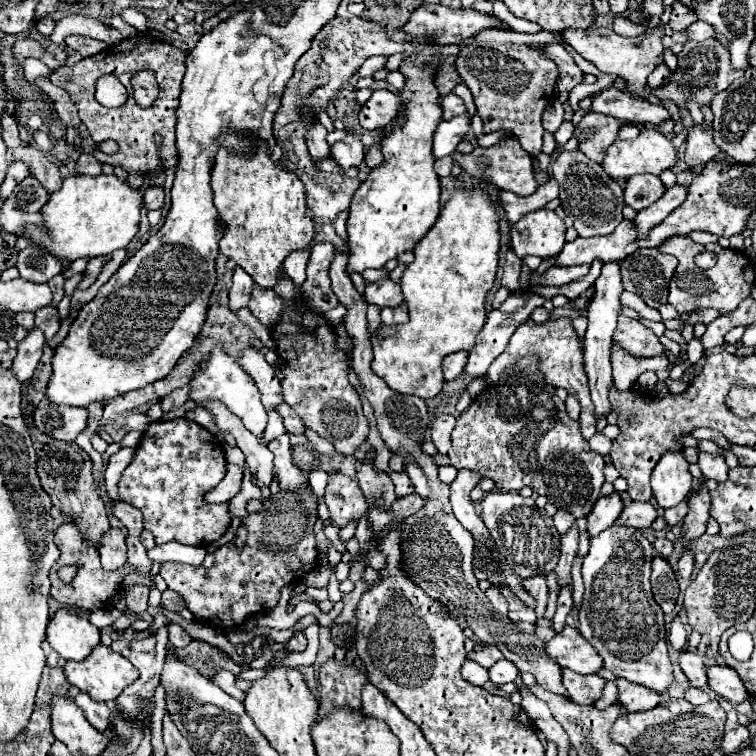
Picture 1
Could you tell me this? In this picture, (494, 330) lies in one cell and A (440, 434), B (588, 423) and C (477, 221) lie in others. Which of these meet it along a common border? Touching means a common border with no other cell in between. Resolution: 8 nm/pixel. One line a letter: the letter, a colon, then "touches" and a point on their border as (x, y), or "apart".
A: apart
B: touches (505, 346)
C: touches (479, 333)

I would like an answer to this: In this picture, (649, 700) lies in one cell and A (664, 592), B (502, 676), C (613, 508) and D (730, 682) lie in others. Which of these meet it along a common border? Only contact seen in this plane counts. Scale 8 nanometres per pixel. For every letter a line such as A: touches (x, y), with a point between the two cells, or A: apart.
A: apart
B: apart
C: apart
D: apart

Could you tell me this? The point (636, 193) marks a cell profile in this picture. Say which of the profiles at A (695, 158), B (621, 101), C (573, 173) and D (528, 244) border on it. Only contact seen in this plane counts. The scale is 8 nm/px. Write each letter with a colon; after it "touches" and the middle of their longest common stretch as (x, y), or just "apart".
A: apart
B: apart
C: touches (623, 197)
D: apart

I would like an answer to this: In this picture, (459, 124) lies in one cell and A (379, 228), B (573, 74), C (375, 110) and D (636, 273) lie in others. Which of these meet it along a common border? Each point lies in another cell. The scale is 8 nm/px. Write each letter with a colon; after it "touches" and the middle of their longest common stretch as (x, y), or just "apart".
A: touches (432, 139)
B: apart
C: apart
D: apart

